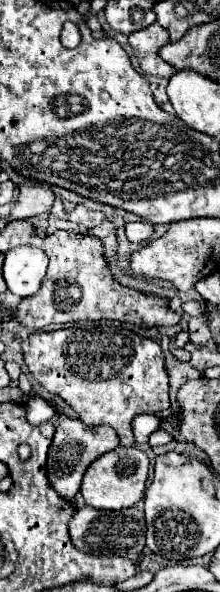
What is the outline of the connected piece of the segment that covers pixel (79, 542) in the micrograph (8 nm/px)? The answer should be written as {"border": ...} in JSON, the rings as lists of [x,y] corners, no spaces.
{"border":[[[92,506],[78,508],[74,518],[68,524],[70,538],[80,552],[98,554],[98,556],[122,556],[128,558],[134,566],[138,566],[138,556],[144,550],[144,512],[138,506],[124,510],[96,510]]]}

